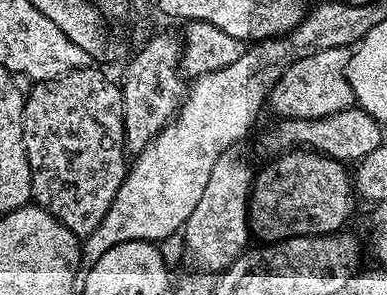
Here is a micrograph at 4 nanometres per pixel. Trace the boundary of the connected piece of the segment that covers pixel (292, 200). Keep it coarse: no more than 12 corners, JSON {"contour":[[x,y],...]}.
{"contour":[[271,158],[250,189],[250,229],[273,244],[330,235],[356,203],[347,164]]}

